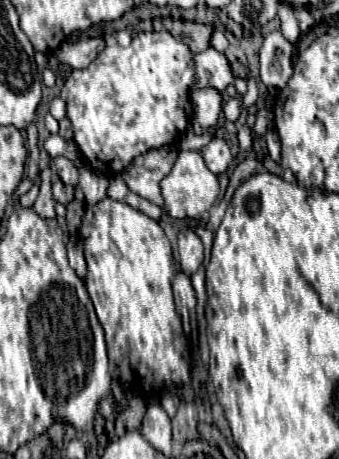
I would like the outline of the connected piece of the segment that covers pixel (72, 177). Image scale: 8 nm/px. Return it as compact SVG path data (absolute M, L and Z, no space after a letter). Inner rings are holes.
M58 156L58 158L54 158L54 164L66 186L78 186L78 168L74 166L74 162L70 162L64 156Z

